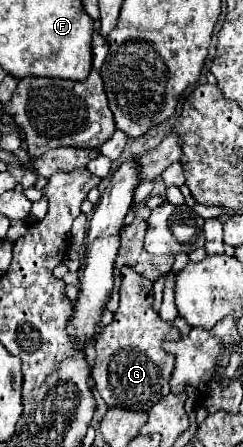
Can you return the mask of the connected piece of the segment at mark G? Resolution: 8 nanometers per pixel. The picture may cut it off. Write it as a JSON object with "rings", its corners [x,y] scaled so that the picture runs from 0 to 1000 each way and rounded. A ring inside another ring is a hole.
{"rings":[[[539,595],[498,600],[498,644],[490,644],[490,689],[465,707],[465,720],[440,729],[416,729],[399,756],[391,756],[391,814],[374,823],[374,841],[391,828],[424,828],[449,837],[440,855],[391,855],[399,877],[440,899],[440,908],[523,913],[523,917],[613,917],[630,904],[646,904],[671,886],[695,877],[695,850],[704,832],[720,823],[720,796],[671,783],[671,761],[720,761],[737,756],[737,734],[720,734],[704,720],[679,720],[654,698],[630,689],[630,631],[580,613],[564,613]]]}

